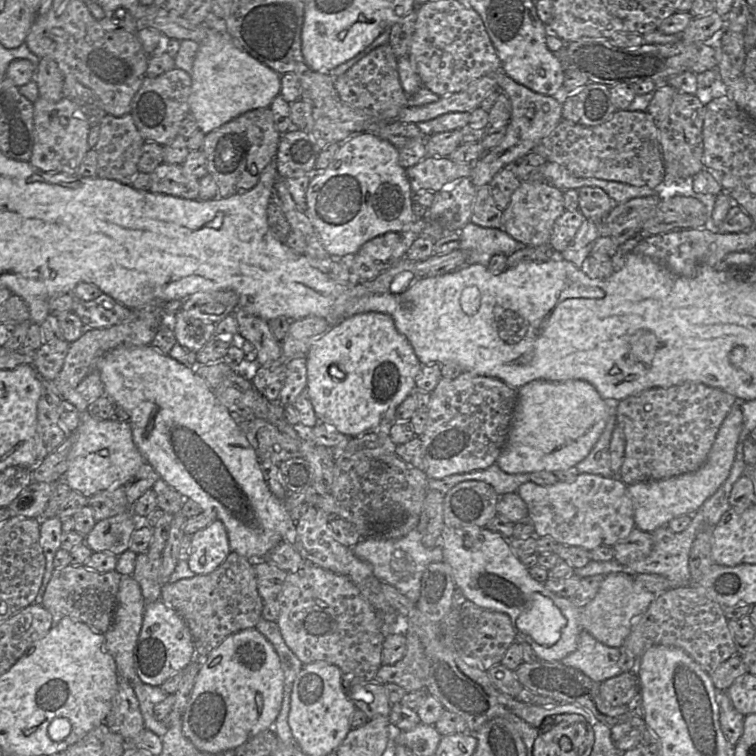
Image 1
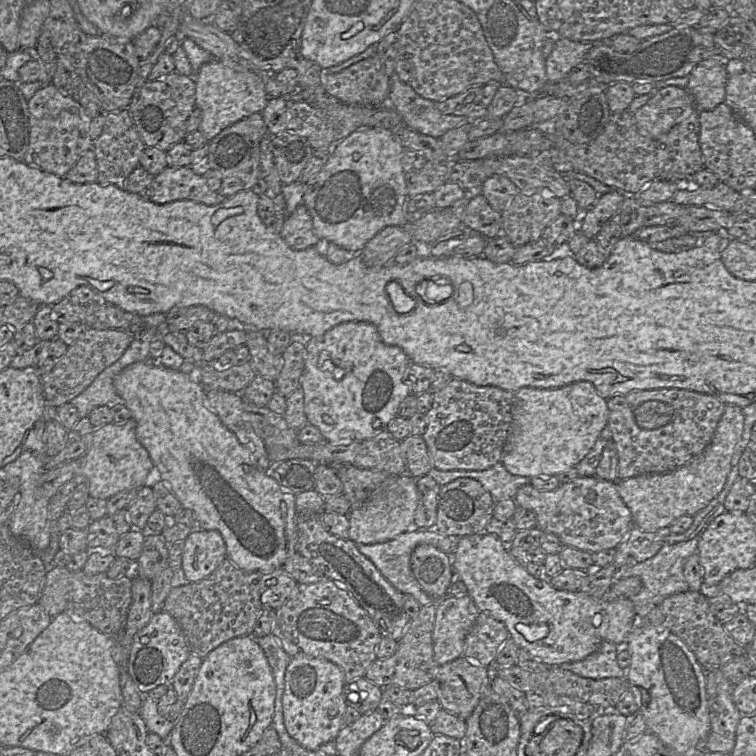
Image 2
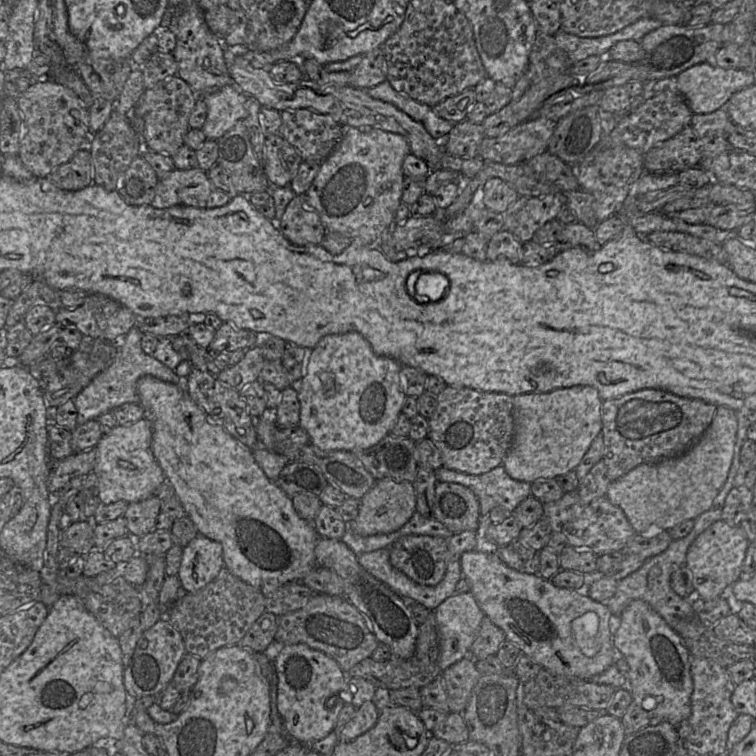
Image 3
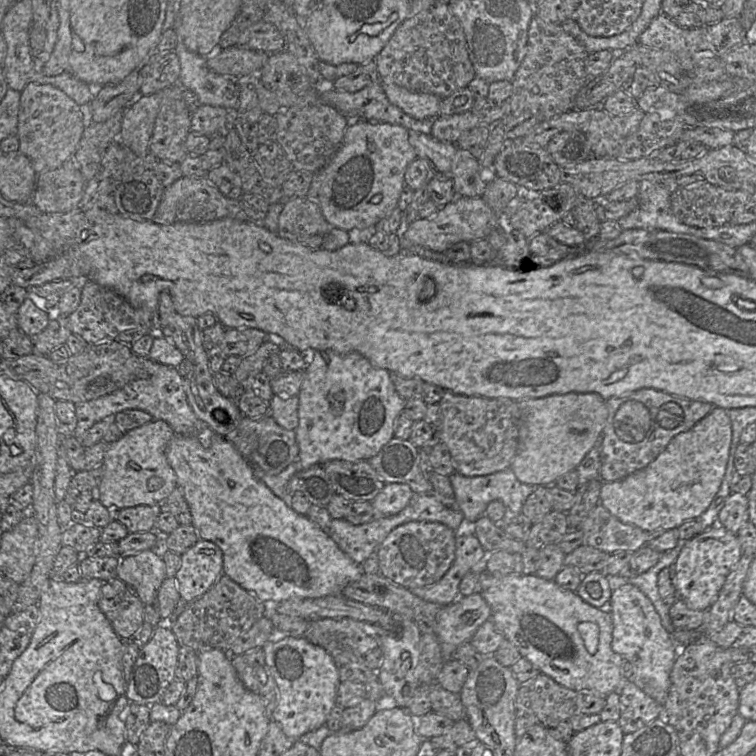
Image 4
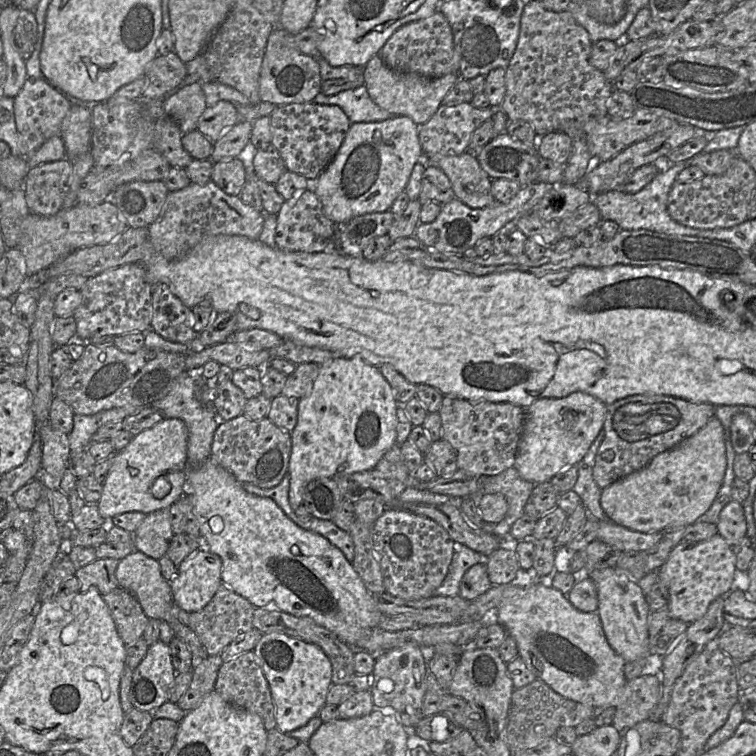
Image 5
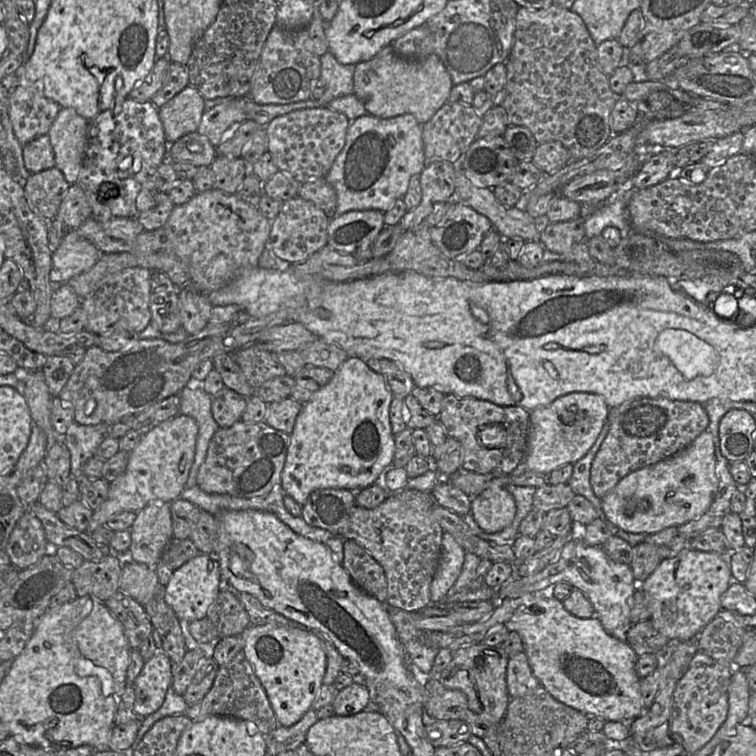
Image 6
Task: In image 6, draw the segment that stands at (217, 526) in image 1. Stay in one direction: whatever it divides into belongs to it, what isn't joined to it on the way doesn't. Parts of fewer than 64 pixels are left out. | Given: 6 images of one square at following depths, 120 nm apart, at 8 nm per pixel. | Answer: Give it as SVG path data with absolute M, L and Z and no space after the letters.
M199 553L181 567L173 571L169 583L164 588L164 599L174 610L179 620L191 623L207 618L208 611L220 592L220 564L212 561L210 554Z

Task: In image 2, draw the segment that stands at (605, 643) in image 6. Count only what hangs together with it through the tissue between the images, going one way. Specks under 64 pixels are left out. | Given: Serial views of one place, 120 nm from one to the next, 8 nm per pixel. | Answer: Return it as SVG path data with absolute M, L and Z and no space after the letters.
M484 531L459 538L450 558L456 579L466 585L468 595L474 601L479 612L485 612L503 622L509 631L510 639L540 662L548 666L560 666L564 663L580 661L595 652L602 643L599 629L596 628L605 619L602 599L595 599L581 591L558 590L551 585L549 579L535 578L530 575L510 555L509 546L495 534Z

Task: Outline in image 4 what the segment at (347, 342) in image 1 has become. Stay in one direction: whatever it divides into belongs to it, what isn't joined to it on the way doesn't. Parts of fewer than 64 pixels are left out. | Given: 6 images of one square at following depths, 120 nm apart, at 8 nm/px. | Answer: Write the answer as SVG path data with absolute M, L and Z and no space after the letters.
M333 350L308 354L304 377L298 394L298 426L295 429L298 460L302 469L322 465L329 460L356 462L368 460L394 437L395 418L403 411L405 399L396 391L386 369L376 368L358 352L345 354Z

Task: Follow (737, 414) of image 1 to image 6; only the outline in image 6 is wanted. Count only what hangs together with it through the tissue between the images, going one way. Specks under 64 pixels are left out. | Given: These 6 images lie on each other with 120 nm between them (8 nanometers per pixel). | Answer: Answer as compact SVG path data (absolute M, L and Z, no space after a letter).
M704 430L690 445L675 455L655 464L638 469L610 490L602 500L606 520L625 532L654 534L671 526L680 526L695 520L709 511L718 489L716 458L712 434Z

